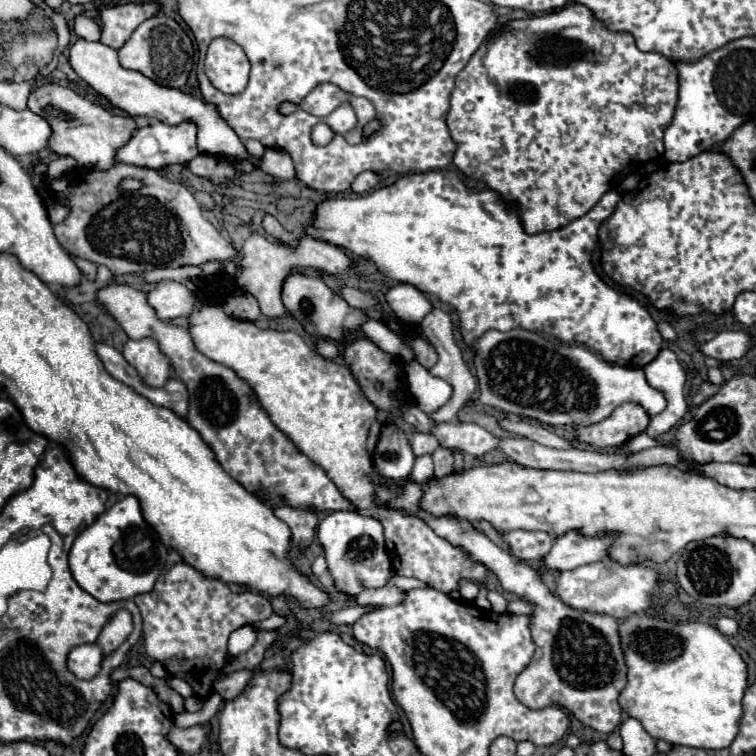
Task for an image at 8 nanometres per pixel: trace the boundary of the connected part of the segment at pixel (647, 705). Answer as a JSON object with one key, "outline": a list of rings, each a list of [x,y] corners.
{"outline":[[[639,614],[619,620],[619,634],[629,666],[627,686],[619,696],[619,704],[631,718],[639,720],[653,738],[667,740],[673,746],[719,750],[735,740],[743,716],[741,700],[747,688],[747,664],[717,628],[701,620],[673,622]]]}

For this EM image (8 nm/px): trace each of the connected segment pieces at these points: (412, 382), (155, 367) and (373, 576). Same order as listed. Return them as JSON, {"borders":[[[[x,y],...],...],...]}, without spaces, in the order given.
{"borders":[[[[417,360],[405,364],[405,380],[409,392],[415,396],[415,402],[423,412],[435,412],[451,400],[453,388],[445,380],[431,376]]],[[[127,340],[123,346],[123,356],[149,388],[163,388],[163,384],[169,380],[171,364],[155,340]]],[[[331,512],[319,522],[317,536],[325,548],[325,558],[327,558],[329,570],[331,570],[337,586],[347,596],[355,598],[363,588],[385,586],[387,580],[393,576],[391,558],[387,556],[383,526],[379,520],[357,514],[357,512]]]]}

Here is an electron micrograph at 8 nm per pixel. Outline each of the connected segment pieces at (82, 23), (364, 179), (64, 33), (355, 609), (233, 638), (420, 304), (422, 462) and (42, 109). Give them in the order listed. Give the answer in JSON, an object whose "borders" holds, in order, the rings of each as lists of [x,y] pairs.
{"borders":[[[[77,16],[73,30],[83,40],[99,40],[99,36],[101,36],[101,30],[99,30],[97,22],[87,18],[87,16]]],[[[363,172],[363,174],[359,174],[355,178],[353,192],[355,194],[367,194],[367,192],[371,192],[377,186],[377,182],[379,182],[379,176],[375,172]]],[[[49,10],[49,18],[53,20],[55,32],[57,32],[57,36],[59,36],[58,47],[55,54],[62,53],[63,50],[67,48],[67,44],[69,44],[69,26],[67,26],[65,18],[63,18],[61,14],[57,14],[55,10]]],[[[355,604],[351,608],[343,608],[343,610],[333,612],[331,614],[331,622],[335,622],[335,624],[355,624],[363,614],[373,612],[373,610],[375,608],[371,608],[371,606],[359,606],[359,604]]],[[[243,626],[243,628],[235,630],[229,636],[229,648],[227,648],[229,650],[229,656],[235,658],[235,656],[245,654],[255,644],[255,638],[257,638],[257,632],[251,626]]],[[[397,284],[389,288],[385,300],[389,308],[397,314],[397,318],[413,324],[419,324],[433,308],[431,302],[425,298],[425,294],[411,284]]],[[[427,454],[427,456],[419,456],[415,460],[415,466],[413,466],[413,472],[411,472],[411,478],[415,482],[427,482],[433,478],[433,458]]],[[[47,84],[33,90],[27,108],[49,120],[53,128],[49,148],[55,150],[55,154],[59,156],[73,156],[81,168],[113,168],[117,164],[117,150],[123,148],[123,144],[127,144],[127,140],[135,132],[135,120],[131,116],[113,114],[109,109],[79,96],[69,86],[61,84]]]]}

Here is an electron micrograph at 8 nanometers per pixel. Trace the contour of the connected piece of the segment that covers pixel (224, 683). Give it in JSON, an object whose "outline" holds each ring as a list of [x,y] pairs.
{"outline":[[[248,670],[236,671],[225,679],[213,682],[213,688],[221,694],[224,700],[229,701],[243,692],[251,678],[252,673]]]}

